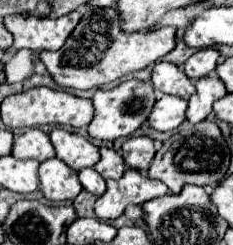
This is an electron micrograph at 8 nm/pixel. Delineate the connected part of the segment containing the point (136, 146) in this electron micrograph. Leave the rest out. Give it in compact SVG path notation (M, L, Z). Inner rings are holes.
M129 137L125 143L123 143L123 161L137 169L137 171L147 171L149 165L151 165L151 159L155 155L155 147L153 147L153 139L149 137Z

